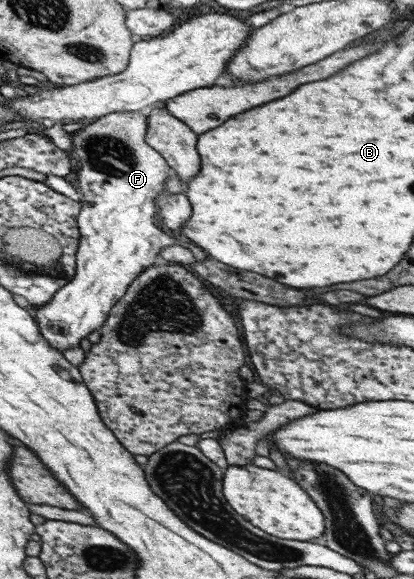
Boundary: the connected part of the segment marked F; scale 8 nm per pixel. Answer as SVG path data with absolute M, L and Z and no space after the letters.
M143 110L110 112L70 133L71 146L74 147L72 152L80 160L77 175L80 210L76 219L79 240L75 252L75 274L64 287L58 288L46 304L37 307L34 314L38 332L48 342L48 346L56 348L58 352L66 348L76 348L82 338L99 330L110 308L126 293L132 280L144 268L157 264L162 247L171 244L185 245L171 234L164 233L155 222L154 199L164 190L167 175L172 171L163 157L144 142L146 125L147 116Z

